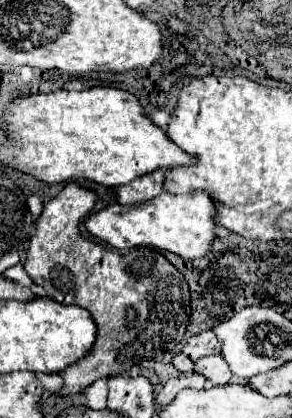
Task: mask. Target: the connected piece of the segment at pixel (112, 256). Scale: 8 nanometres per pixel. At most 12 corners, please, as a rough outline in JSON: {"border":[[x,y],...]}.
{"border":[[97,194],[45,204],[25,272],[89,310],[61,396],[183,342],[189,284],[159,250],[81,234]]}

